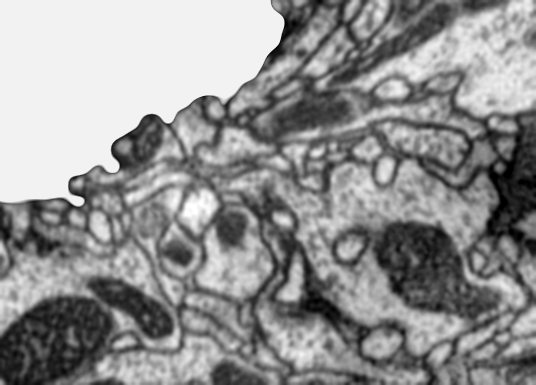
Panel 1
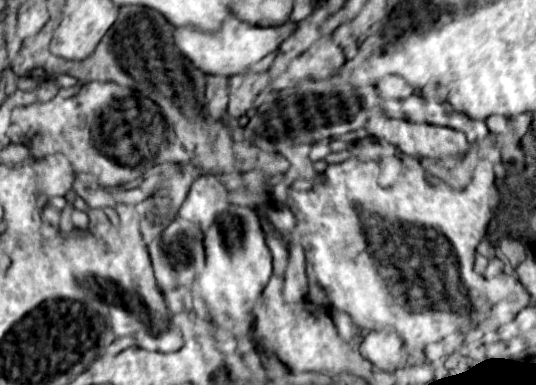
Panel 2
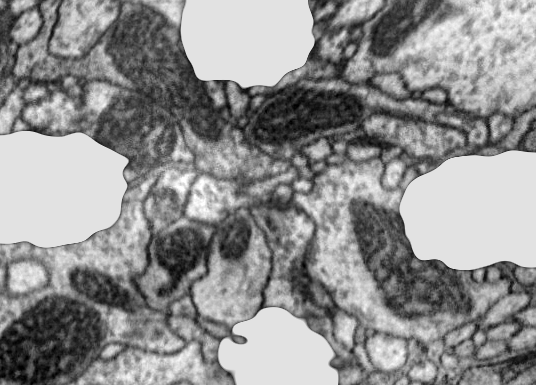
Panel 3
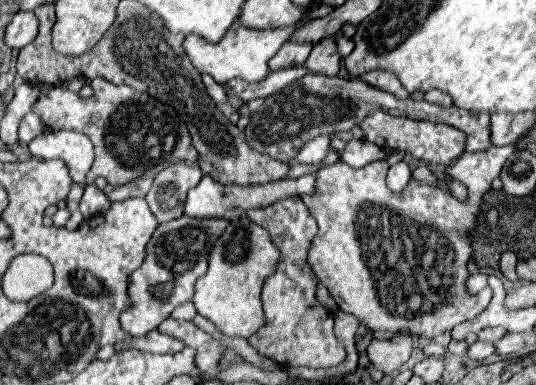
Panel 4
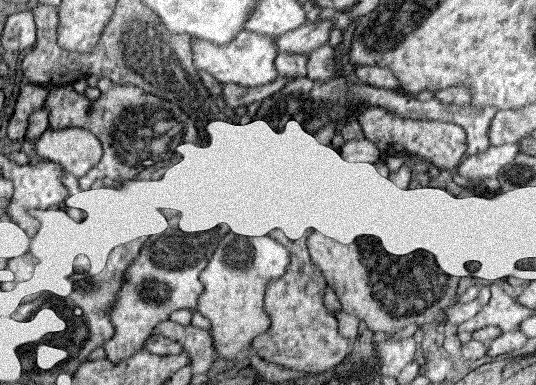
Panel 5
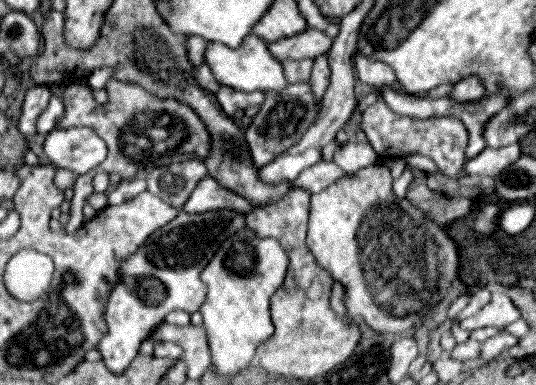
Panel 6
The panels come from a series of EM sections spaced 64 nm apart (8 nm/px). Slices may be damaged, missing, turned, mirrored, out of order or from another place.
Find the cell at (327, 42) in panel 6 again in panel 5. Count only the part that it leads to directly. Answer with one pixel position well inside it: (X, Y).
(310, 35)

